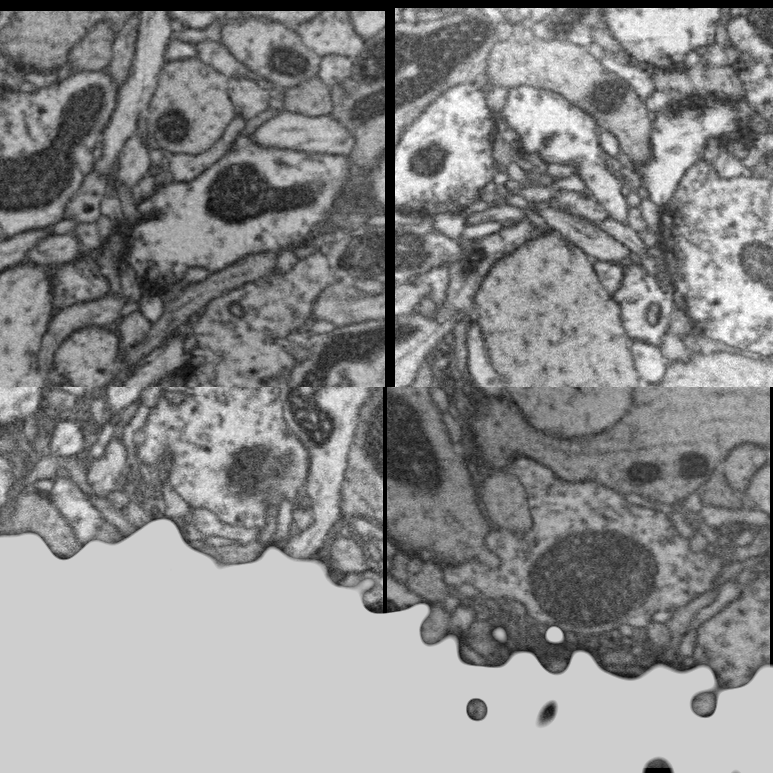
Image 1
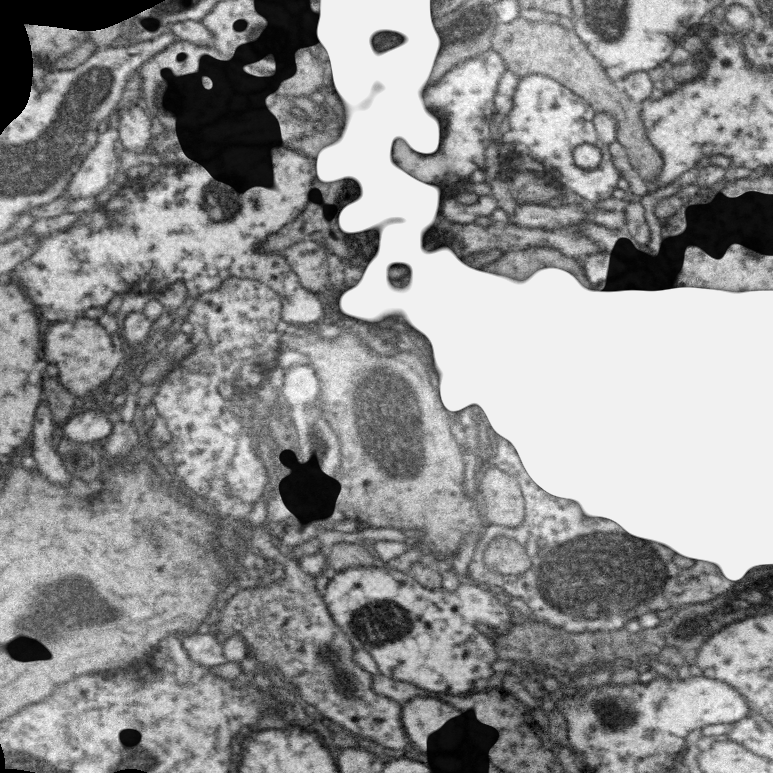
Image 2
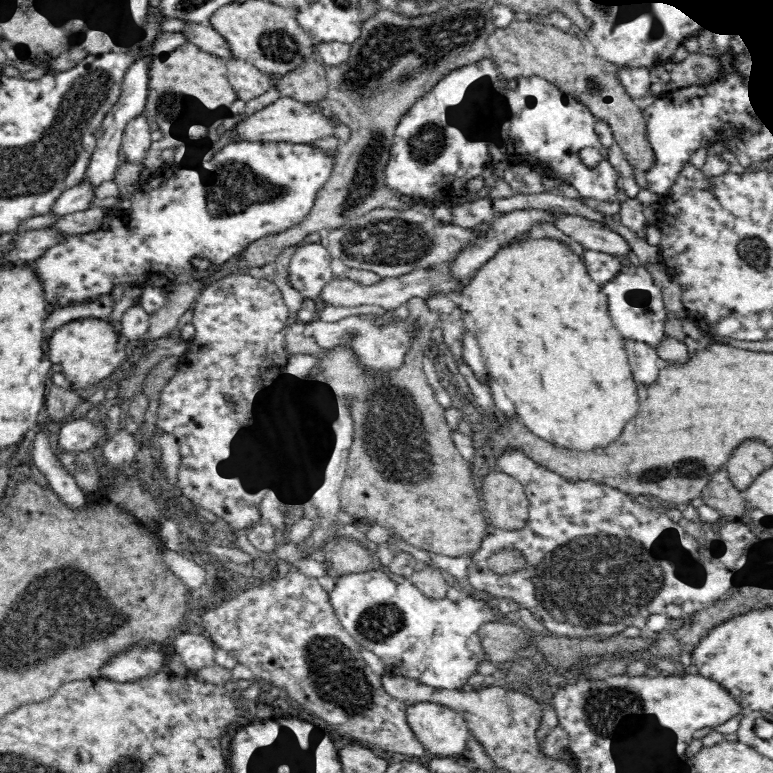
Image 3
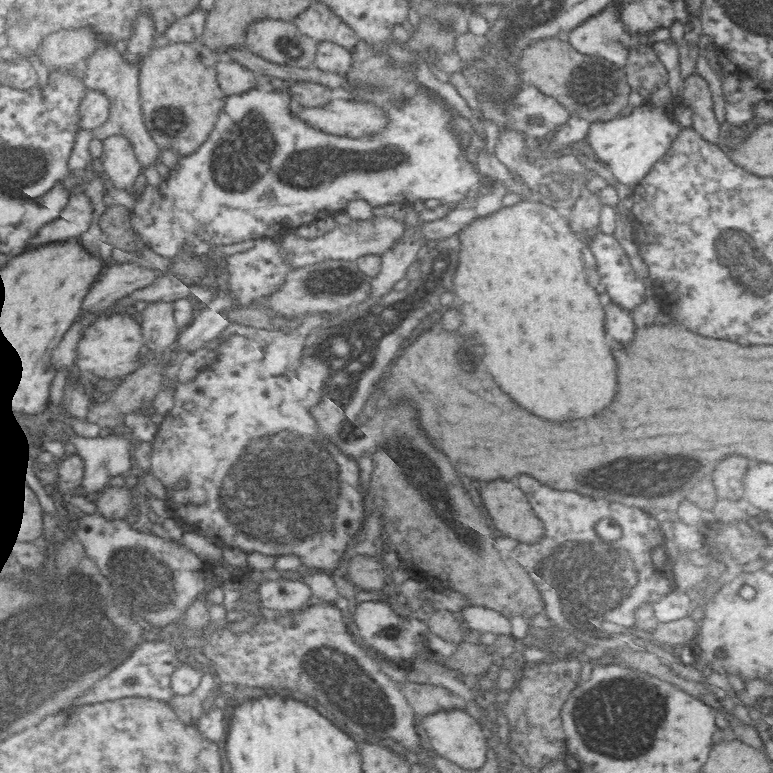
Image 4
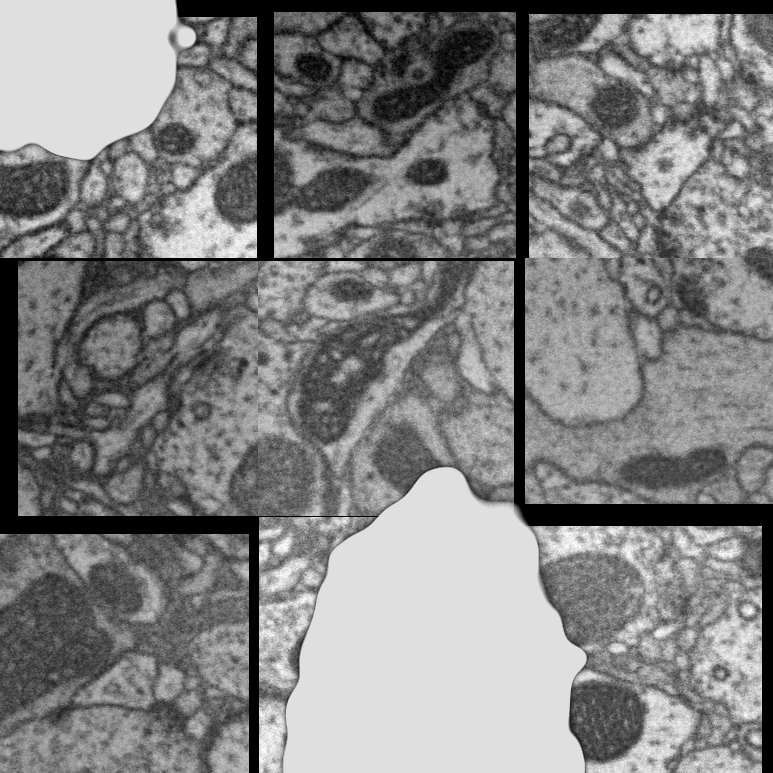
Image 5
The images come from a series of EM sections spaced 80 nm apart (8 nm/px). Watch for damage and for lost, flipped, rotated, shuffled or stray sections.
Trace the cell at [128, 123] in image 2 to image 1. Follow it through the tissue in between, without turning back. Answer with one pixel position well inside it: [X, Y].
[132, 165]

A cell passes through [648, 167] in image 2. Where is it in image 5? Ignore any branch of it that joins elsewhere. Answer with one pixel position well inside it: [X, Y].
[616, 109]

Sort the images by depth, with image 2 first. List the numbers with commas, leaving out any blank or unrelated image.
2, 3, 1, 5, 4

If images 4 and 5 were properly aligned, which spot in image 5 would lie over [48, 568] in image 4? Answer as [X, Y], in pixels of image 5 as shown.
[26, 577]

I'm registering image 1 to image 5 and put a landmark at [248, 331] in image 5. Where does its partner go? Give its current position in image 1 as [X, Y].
[228, 339]

